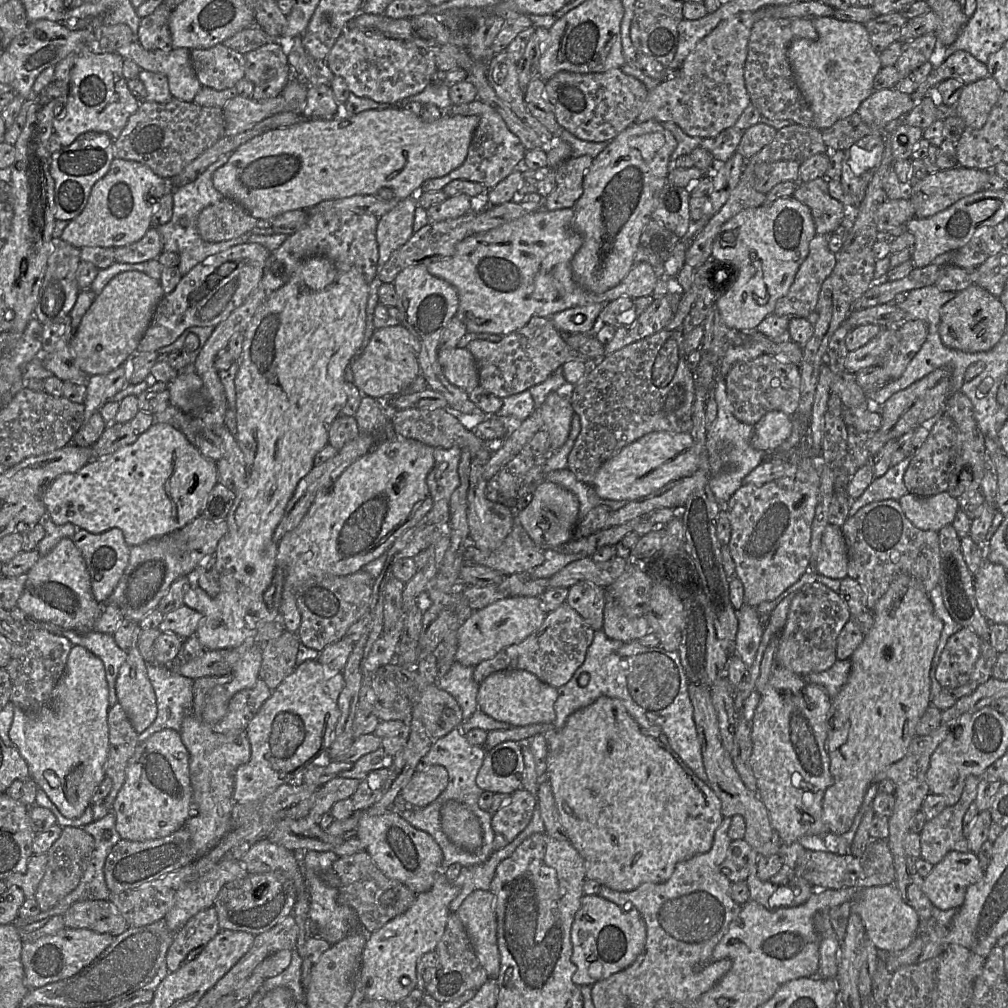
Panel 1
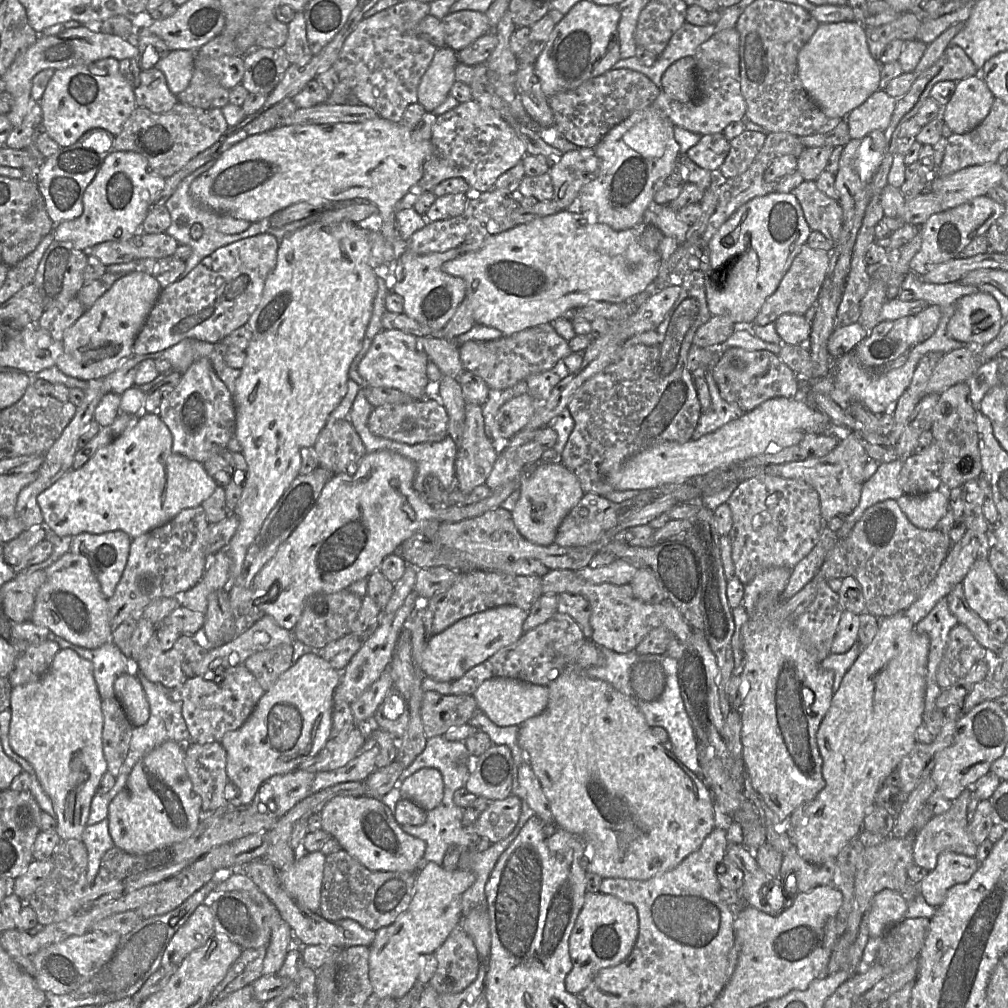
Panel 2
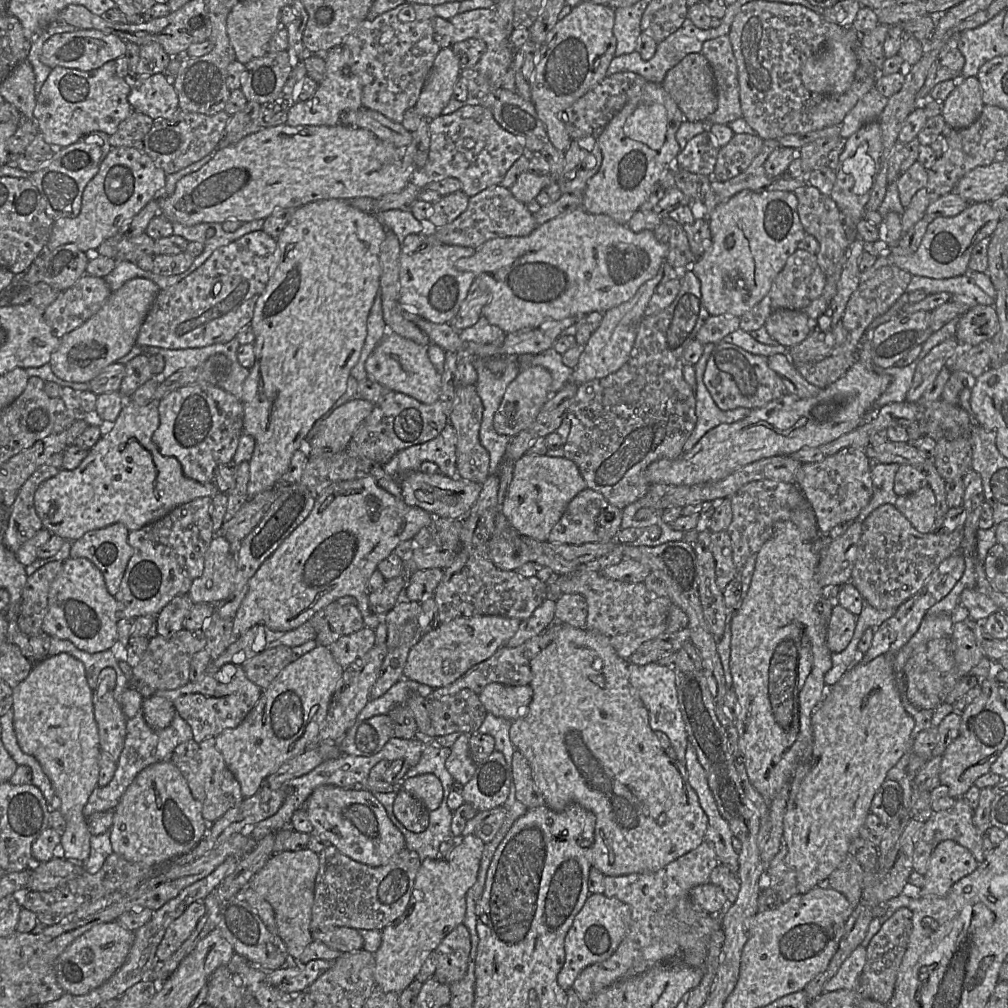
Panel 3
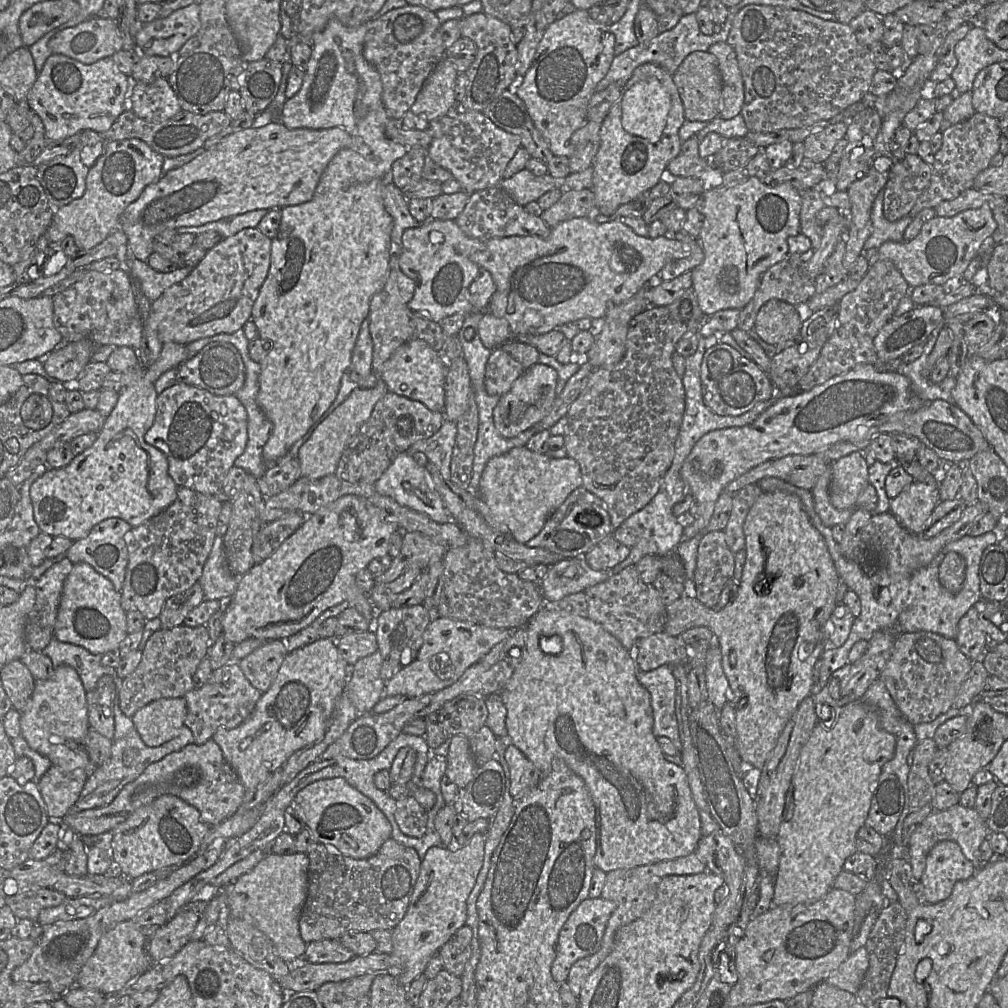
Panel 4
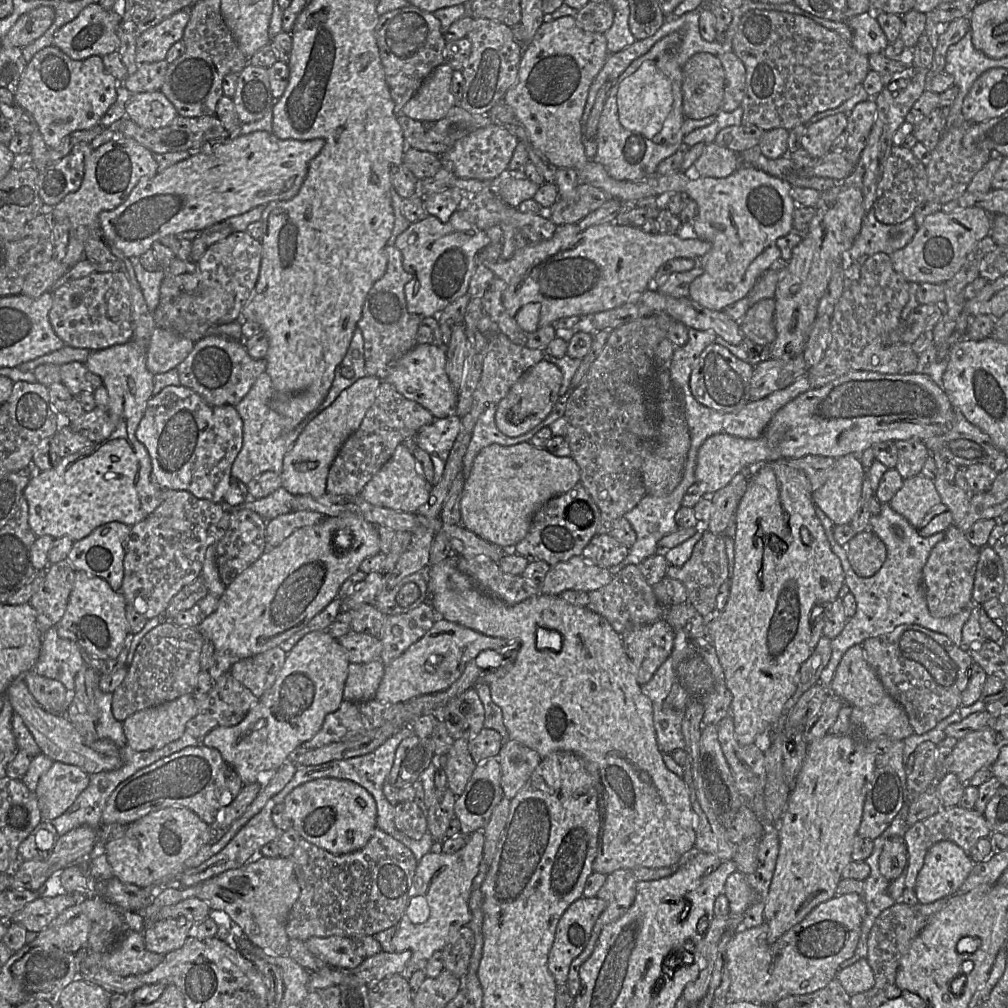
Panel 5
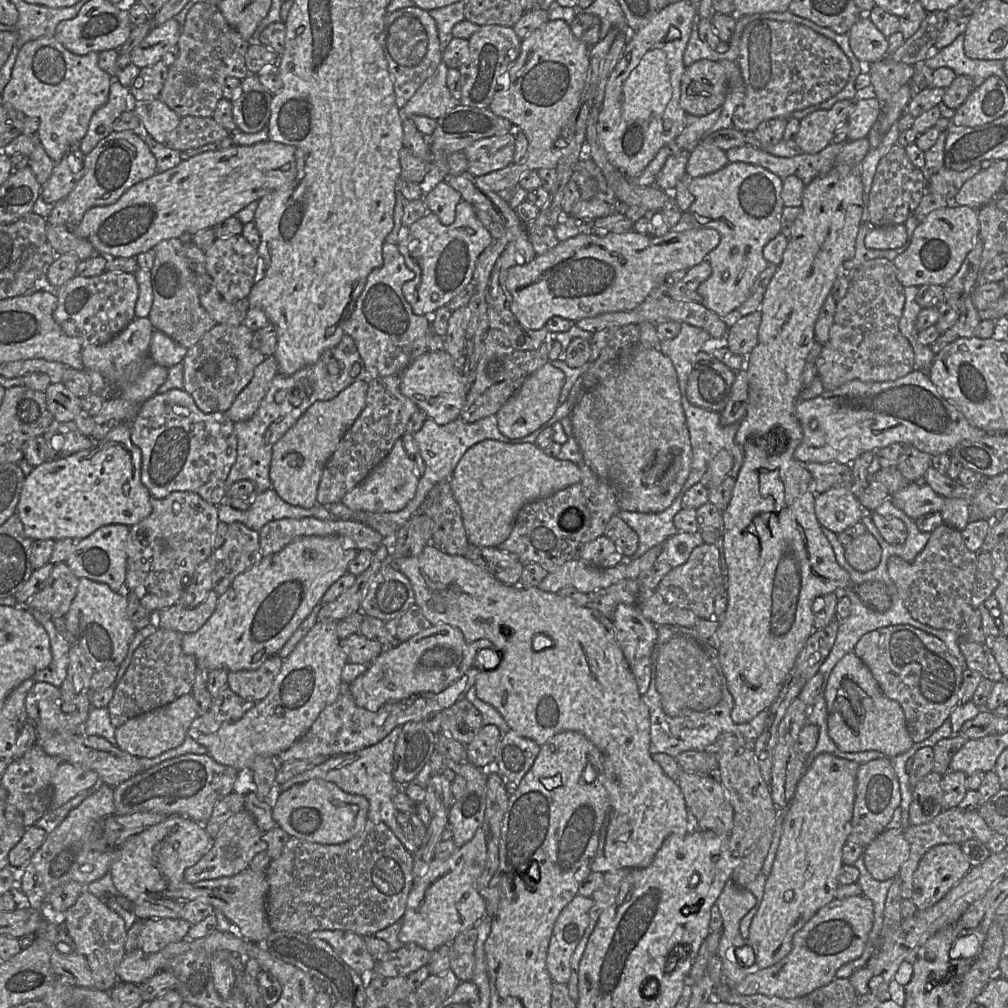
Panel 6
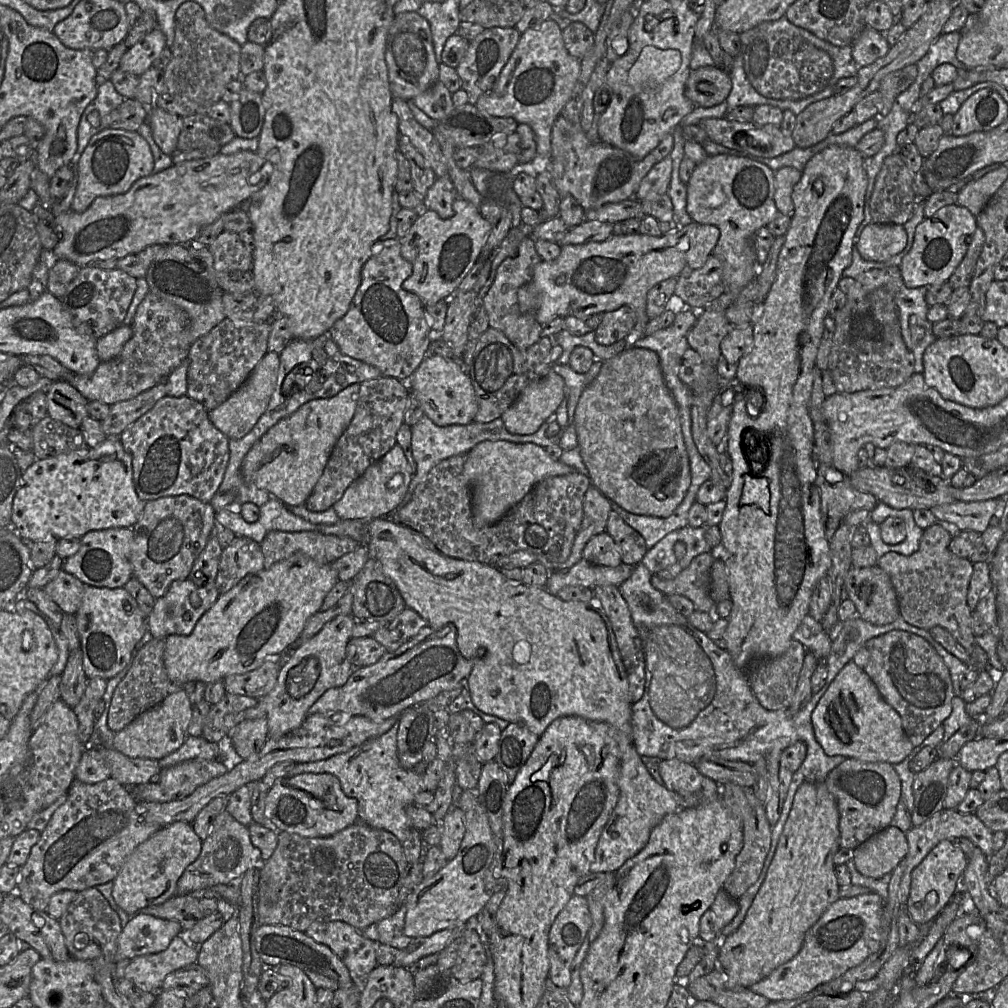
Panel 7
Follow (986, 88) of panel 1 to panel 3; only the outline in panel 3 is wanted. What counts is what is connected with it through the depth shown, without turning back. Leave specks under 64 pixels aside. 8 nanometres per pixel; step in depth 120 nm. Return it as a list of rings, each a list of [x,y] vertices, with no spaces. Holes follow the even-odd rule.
[[[976,76],[960,79],[943,102],[942,117],[952,129],[970,126],[980,116],[984,107],[982,90]]]

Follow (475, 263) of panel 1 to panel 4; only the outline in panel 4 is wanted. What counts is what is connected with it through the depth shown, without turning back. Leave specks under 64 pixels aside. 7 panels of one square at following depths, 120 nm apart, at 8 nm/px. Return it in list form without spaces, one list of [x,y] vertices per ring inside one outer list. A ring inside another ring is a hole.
[[[591,216],[563,221],[554,226],[547,237],[491,238],[486,241],[486,249],[471,254],[470,259],[489,271],[497,286],[487,311],[504,318],[513,337],[516,337],[545,334],[582,318],[601,319],[610,306],[630,299],[649,282],[656,282],[658,274],[669,261],[689,255],[689,247],[668,233],[657,238],[643,237],[620,219],[598,222]]]

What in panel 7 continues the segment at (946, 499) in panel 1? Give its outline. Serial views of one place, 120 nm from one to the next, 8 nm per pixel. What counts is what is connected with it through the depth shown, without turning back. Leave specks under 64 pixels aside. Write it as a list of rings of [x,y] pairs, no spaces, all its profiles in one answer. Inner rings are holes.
[[[1001,498],[984,501],[964,502],[956,500],[949,504],[930,508],[938,521],[955,524],[961,531],[984,532],[989,527],[991,517],[999,512]]]

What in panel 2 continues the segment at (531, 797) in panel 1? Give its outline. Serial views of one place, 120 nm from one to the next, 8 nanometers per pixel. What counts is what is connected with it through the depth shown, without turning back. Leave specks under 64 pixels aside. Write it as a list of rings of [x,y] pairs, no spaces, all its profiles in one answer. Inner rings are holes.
[[[512,794],[503,800],[492,801],[474,822],[474,832],[491,844],[507,838],[518,823],[521,805],[520,798]]]

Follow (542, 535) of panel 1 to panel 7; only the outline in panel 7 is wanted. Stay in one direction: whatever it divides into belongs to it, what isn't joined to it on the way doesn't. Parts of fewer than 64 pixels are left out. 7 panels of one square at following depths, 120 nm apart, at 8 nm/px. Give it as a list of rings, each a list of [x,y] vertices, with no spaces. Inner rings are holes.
[[[504,440],[484,441],[467,454],[463,474],[470,489],[472,520],[477,529],[496,523],[540,481],[576,470],[551,459],[545,448],[533,443],[512,443]]]

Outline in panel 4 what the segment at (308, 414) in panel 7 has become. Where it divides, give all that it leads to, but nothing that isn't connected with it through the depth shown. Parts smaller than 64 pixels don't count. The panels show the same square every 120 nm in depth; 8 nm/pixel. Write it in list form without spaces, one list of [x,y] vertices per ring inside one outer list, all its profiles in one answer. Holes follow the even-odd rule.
[[[378,378],[373,388],[354,389],[349,396],[325,418],[314,430],[311,437],[300,447],[297,459],[301,476],[308,479],[320,479],[334,474],[345,448],[358,433],[360,427],[368,421],[375,404],[389,391],[385,382]]]

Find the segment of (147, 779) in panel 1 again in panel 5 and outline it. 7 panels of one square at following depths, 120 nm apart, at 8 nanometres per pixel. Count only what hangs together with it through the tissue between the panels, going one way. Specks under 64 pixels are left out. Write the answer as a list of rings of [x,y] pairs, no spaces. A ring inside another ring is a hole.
[[[184,807],[151,812],[127,825],[124,834],[105,843],[105,854],[114,877],[140,888],[166,887],[178,883],[185,862],[214,837],[214,829]]]

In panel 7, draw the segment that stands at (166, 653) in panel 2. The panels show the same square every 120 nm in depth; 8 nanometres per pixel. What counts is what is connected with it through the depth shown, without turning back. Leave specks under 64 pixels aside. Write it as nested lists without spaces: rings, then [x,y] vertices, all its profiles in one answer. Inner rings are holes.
[[[152,638],[137,652],[130,670],[116,686],[107,717],[107,725],[114,733],[126,727],[139,714],[159,704],[168,695],[184,689],[184,684],[176,684],[168,677],[163,662],[164,650],[164,638]]]

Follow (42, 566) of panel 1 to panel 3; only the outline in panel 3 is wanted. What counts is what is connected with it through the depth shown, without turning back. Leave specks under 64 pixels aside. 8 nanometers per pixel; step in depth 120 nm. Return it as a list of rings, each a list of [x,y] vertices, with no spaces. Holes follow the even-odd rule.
[[[86,558],[66,559],[50,586],[42,631],[50,637],[69,640],[80,650],[97,653],[118,645],[118,621],[116,600],[108,592],[100,570]]]

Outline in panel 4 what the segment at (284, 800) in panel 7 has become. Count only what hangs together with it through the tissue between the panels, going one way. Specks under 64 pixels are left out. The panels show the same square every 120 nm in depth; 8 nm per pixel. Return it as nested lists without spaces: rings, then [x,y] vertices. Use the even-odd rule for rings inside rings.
[[[344,778],[322,779],[307,785],[297,793],[291,807],[318,843],[337,850],[345,857],[369,858],[391,838],[392,828],[386,816],[371,799],[350,786]]]

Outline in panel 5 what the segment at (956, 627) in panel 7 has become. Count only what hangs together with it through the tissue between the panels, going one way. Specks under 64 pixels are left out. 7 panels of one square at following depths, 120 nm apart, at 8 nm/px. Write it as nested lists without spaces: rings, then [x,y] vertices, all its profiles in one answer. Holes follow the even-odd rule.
[[[955,525],[950,526],[944,533],[944,539],[933,547],[923,568],[927,605],[930,614],[935,618],[958,614],[973,602],[972,591],[981,549],[970,544]]]

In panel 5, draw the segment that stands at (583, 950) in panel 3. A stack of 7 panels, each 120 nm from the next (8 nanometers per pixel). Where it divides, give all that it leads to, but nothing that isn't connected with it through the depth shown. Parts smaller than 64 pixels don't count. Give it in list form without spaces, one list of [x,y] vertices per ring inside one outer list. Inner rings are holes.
[[[581,897],[559,919],[547,963],[557,985],[567,982],[571,962],[587,946],[593,927],[605,908],[606,902],[600,898]]]

